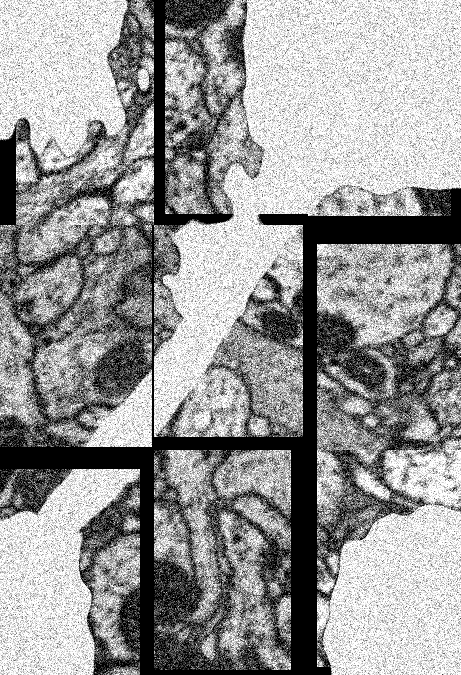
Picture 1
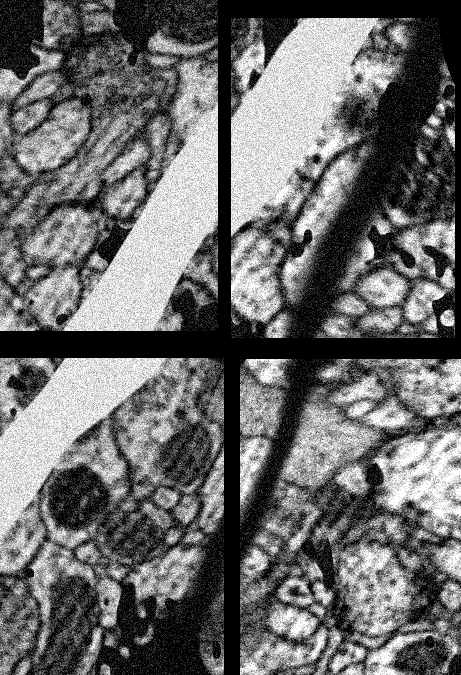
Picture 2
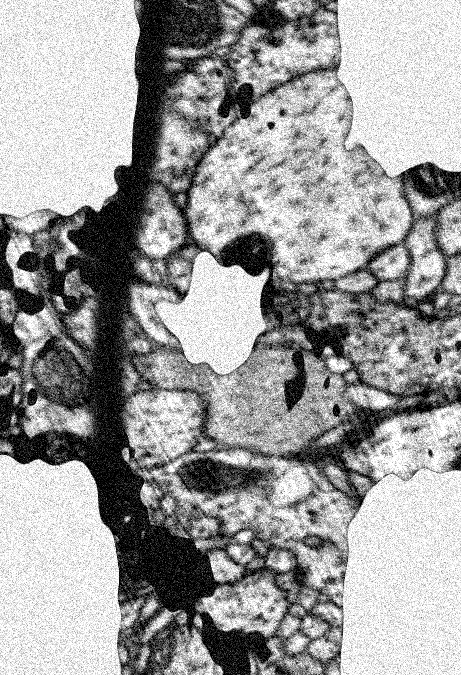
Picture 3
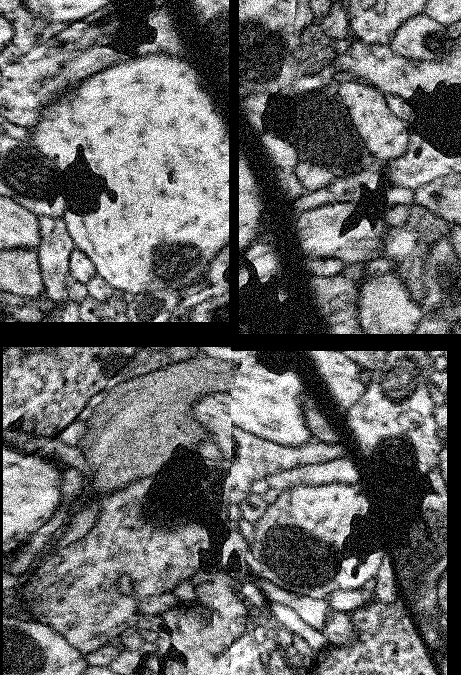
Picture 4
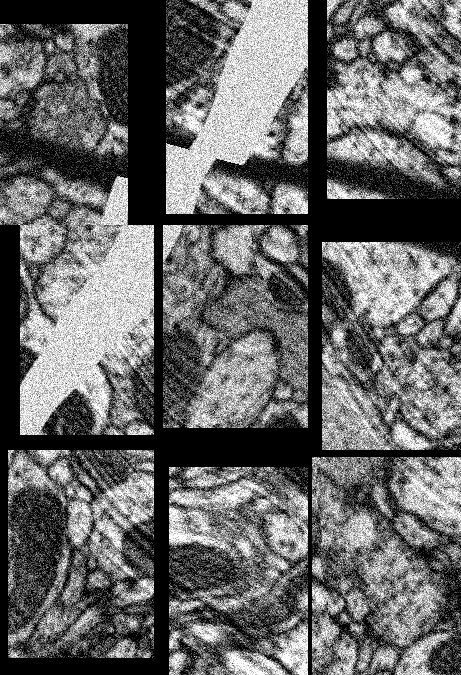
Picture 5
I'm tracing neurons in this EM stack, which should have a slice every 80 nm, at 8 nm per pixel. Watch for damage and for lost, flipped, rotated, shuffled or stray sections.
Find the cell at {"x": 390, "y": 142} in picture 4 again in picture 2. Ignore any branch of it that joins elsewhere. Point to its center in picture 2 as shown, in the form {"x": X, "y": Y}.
{"x": 61, "y": 136}

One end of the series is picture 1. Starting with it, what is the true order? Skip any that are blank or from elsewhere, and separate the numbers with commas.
1, 2, 5, 3, 4

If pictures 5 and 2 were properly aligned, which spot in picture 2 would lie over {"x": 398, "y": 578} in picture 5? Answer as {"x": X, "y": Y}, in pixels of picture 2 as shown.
{"x": 374, "y": 575}

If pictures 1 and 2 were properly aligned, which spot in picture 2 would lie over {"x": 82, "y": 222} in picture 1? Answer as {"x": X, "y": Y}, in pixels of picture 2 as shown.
{"x": 63, "y": 230}

